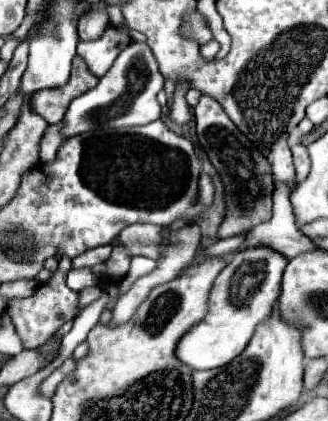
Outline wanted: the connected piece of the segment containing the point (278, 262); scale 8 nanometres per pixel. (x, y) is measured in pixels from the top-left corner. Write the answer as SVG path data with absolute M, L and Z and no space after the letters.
M248 248L238 252L214 280L204 320L194 324L178 340L176 358L192 370L212 370L232 362L248 346L256 324L272 312L286 264L288 260L270 248Z

